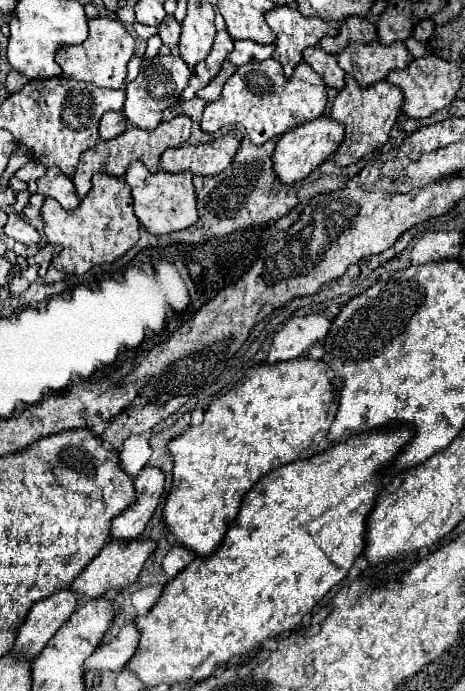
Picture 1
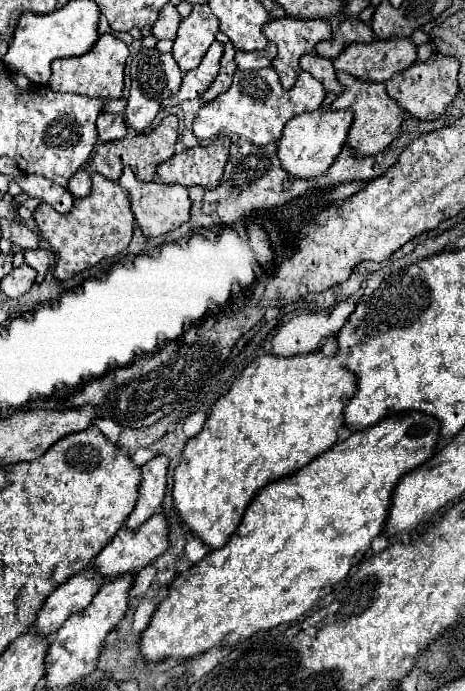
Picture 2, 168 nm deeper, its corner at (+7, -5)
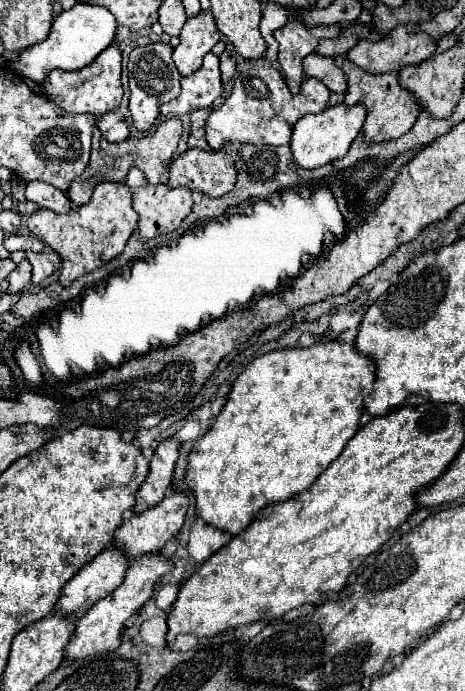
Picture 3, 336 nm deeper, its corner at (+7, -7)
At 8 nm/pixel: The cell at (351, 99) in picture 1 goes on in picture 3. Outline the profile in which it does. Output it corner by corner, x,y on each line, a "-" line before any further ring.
336,56
334,62
348,78
348,90
346,90
344,104
346,106
362,104
366,108
368,116
366,116
366,122
362,126
362,134
364,134
366,144
378,144
378,142
384,142
384,140
396,140
396,138
404,136
414,126
414,122
416,122
418,114
420,114
420,106
416,104
414,96
408,90
400,88
398,72
372,76
372,74
366,74
364,70
360,70
350,60
346,60
346,56

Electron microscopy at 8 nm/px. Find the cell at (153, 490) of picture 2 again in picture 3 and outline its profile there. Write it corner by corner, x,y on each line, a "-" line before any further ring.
172,438
162,440
154,452
154,458
150,460
150,472
136,494
136,506
134,506
136,514
162,502
172,484
172,472
176,460
178,460
178,442

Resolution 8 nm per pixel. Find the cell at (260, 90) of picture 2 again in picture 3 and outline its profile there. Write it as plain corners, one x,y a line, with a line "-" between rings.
236,56
236,76
232,94
220,104
210,110
206,120
206,140
208,144
218,150
228,142
244,142
256,146
282,146
290,142
292,126
306,114
318,114
328,104
330,90
316,78
306,78
298,94
290,94
284,84
284,78
278,68
266,66
258,60
246,60

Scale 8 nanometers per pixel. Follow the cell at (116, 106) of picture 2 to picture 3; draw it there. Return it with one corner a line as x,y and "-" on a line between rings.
95,116
95,124
92,132
92,156
90,156
90,164
88,168
70,184
68,188
68,198
76,204
76,206
82,206
90,200
96,184
100,182
108,182
108,180
114,180
114,182
124,182
126,180
126,174
132,166
140,168
146,176
146,180
150,184
160,184
160,176
168,170
170,162
172,162
172,154
178,146
178,140
180,140
180,134
182,134
182,120
180,118
168,118
164,120
154,134
150,136
144,136
144,138
126,138
122,142
108,142
100,130
97,128
97,121
99,116

